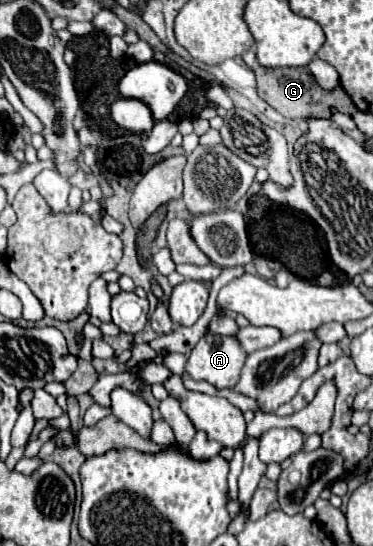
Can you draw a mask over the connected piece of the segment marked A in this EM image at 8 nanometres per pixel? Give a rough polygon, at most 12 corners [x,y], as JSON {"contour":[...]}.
{"contour":[[205,334],[185,370],[217,390],[239,382],[247,352],[237,338]]}

